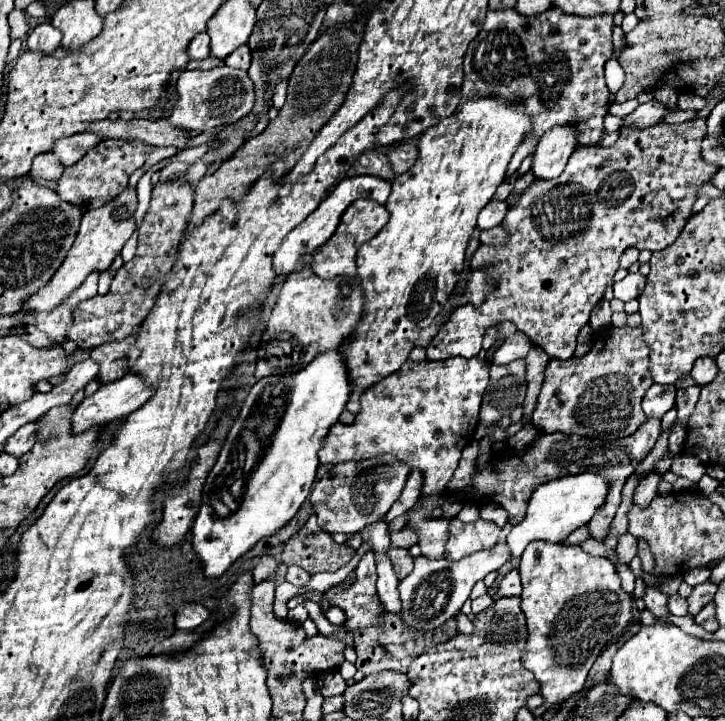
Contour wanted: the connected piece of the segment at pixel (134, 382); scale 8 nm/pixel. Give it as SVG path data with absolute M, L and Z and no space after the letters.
M125 375L81 401L71 415L71 433L77 435L89 431L91 427L105 427L113 421L119 421L127 413L139 409L147 397L151 397L151 393L143 389L143 381L139 381L139 377Z

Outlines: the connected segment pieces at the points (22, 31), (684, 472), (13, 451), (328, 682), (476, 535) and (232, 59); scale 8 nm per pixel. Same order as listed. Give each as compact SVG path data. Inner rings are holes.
M13 9L11 17L9 17L9 25L11 25L11 37L13 39L21 39L27 35L29 27L27 27L27 19L25 19L25 11Z
M677 453L673 457L673 465L671 465L669 471L679 475L679 477L685 477L685 479L691 479L693 483L697 483L701 479L701 475L705 473L705 465L699 463L699 459L695 455Z
M27 423L27 425L23 425L21 429L17 429L17 431L5 441L3 451L19 459L23 453L31 451L33 443L35 443L35 423Z
M325 671L325 673L319 673L317 687L321 689L323 697L333 697L341 695L347 684L339 671Z
M451 519L451 537L447 541L445 557L449 561L459 561L477 551L491 549L497 545L499 535L501 527L493 521L479 519L475 523L461 523L459 519Z
M247 45L235 49L235 53L231 53L225 61L229 67L235 67L235 69L243 69L247 71L249 65L251 65L251 49Z

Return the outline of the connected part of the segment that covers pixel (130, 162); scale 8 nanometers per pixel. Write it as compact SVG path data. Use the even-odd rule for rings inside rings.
M101 141L97 147L89 149L79 161L77 165L65 167L61 179L59 179L59 187L57 193L63 201L87 211L87 209L97 209L103 207L107 201L113 201L127 185L129 175L137 169L143 167L143 163L147 161L147 155L151 151L151 145L143 145L139 141L127 143L127 141Z

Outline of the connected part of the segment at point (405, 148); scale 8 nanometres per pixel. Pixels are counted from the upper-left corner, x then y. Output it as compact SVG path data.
M399 143L399 145L393 145L391 151L387 153L387 159L393 167L393 173L399 175L399 173L405 173L407 169L411 169L411 165L415 163L415 157L417 157L417 149L413 143Z

